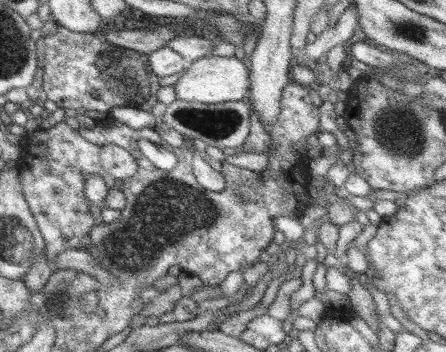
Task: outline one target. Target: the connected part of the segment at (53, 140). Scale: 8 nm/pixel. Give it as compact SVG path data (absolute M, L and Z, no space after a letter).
M65 121L55 124L50 129L38 127L33 133L24 135L21 157L16 163L19 165L18 170L24 198L27 200L41 237L45 242L45 266L54 266L56 257L67 249L85 250L92 240L90 231L96 225L84 194L86 177L98 175L104 178L105 175L111 175L115 179L126 181L138 171L135 159L121 147L117 147L117 145L95 145L95 143L89 143L81 136L79 129L71 128Z

